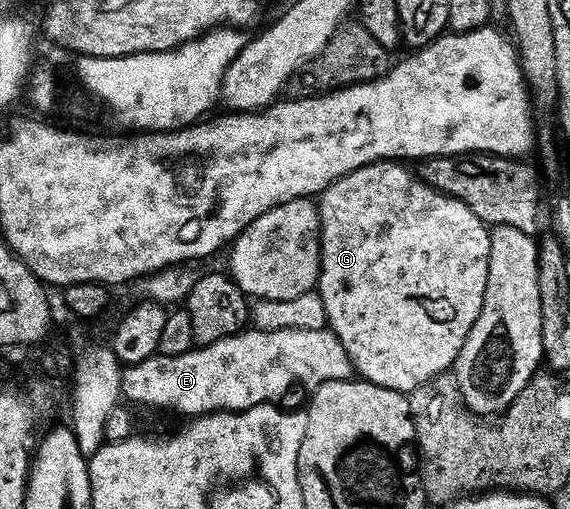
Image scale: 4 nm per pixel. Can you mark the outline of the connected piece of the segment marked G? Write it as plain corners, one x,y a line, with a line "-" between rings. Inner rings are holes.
379,162
369,164
355,172
349,172
326,189
318,204
320,221
320,245
322,249
322,273
318,275
316,292
322,297
324,310
327,312
329,331
338,335
338,341
344,346
348,358
354,364
354,371
367,384
384,386
388,390
396,390
403,394
416,391
429,380
437,380
439,376
449,373
458,361
460,350
472,334
472,326
480,318
480,310
484,310
484,294
488,290
488,262
490,261
491,229
464,202
453,200
443,192
428,186
417,175
409,172
402,162

